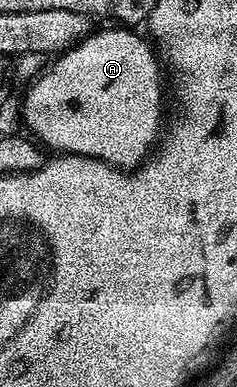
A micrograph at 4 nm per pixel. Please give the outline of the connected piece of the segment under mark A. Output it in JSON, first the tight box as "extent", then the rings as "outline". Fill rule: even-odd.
{"extent":[21,26,165,170],"outline":[[[127,26],[111,27],[115,28],[88,32],[72,48],[58,53],[43,71],[31,80],[27,88],[28,92],[23,92],[21,96],[21,124],[24,129],[28,128],[32,132],[30,135],[44,149],[52,148],[52,153],[88,156],[104,160],[114,168],[134,170],[152,155],[153,149],[160,143],[161,133],[165,128],[165,123],[163,124],[164,65],[152,41],[146,35],[138,36],[135,33],[138,31]]]}

